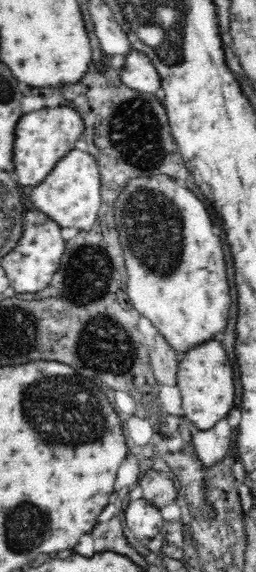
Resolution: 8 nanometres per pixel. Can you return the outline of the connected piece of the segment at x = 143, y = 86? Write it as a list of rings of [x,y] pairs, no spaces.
[[[133,49],[125,57],[125,66],[120,71],[126,86],[140,92],[156,92],[161,87],[159,72],[146,53]]]

